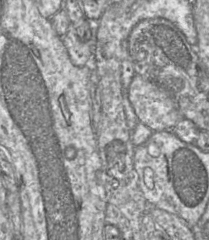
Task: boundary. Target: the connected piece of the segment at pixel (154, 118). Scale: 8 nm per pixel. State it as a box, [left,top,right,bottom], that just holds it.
[129,74,183,132]

